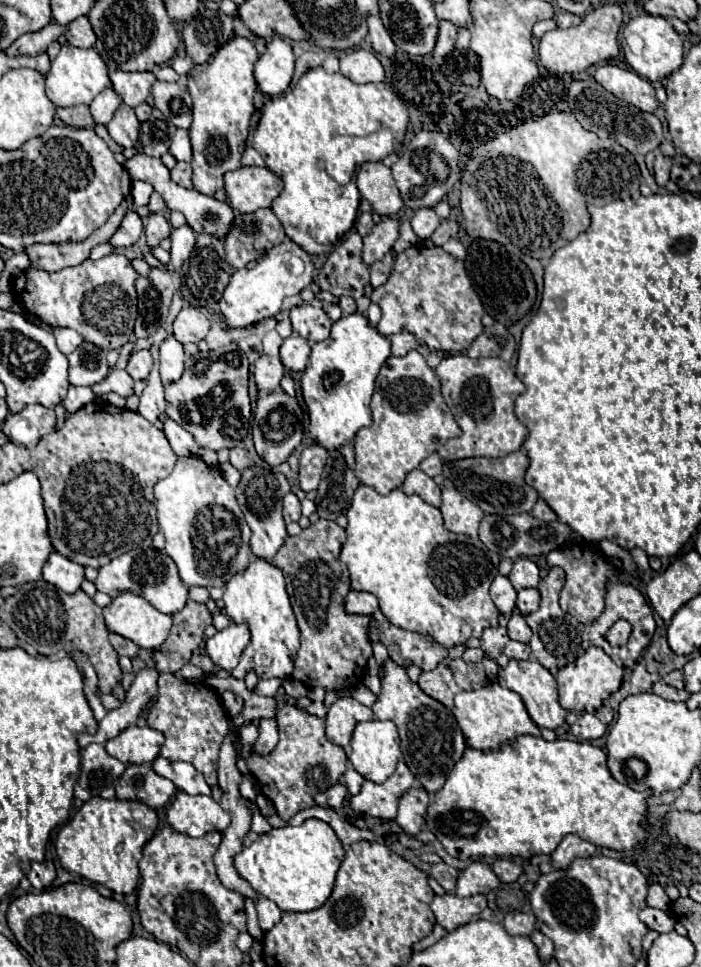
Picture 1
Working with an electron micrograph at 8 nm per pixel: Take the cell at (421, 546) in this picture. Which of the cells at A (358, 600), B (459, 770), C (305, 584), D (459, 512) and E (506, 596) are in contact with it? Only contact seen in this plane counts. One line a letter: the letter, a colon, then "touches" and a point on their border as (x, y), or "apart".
A: touches (371, 594)
B: apart
C: touches (344, 562)
D: touches (451, 530)
E: touches (491, 597)

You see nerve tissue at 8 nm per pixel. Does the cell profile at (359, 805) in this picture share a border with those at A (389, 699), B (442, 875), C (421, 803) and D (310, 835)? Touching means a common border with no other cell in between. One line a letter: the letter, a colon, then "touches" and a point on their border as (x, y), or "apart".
A: touches (409, 770)
B: apart
C: touches (399, 799)
D: apart

